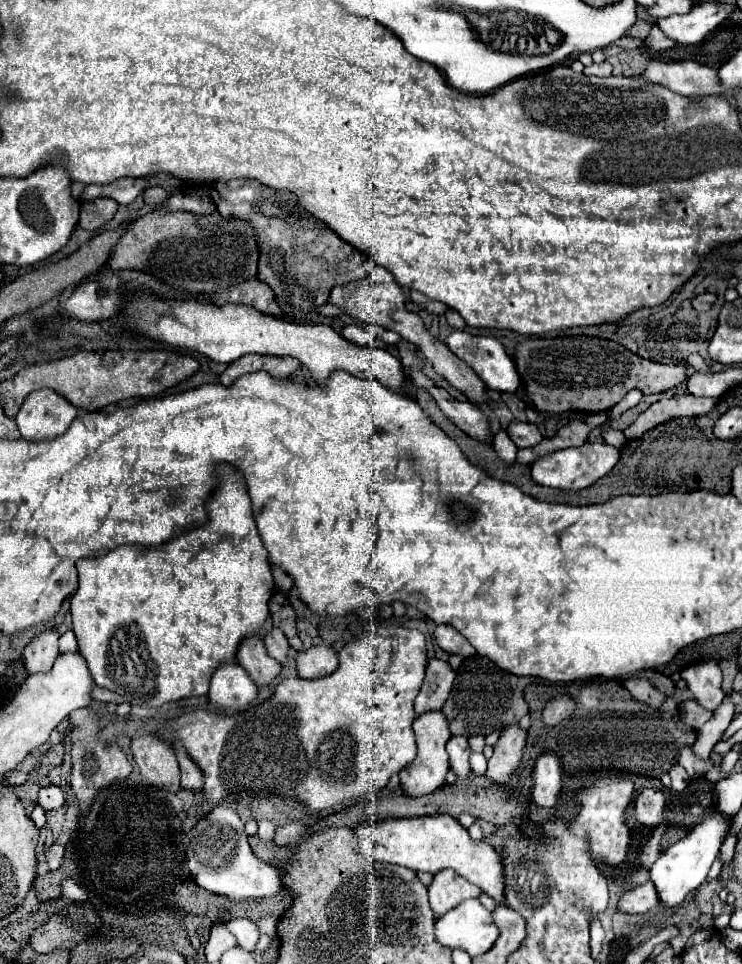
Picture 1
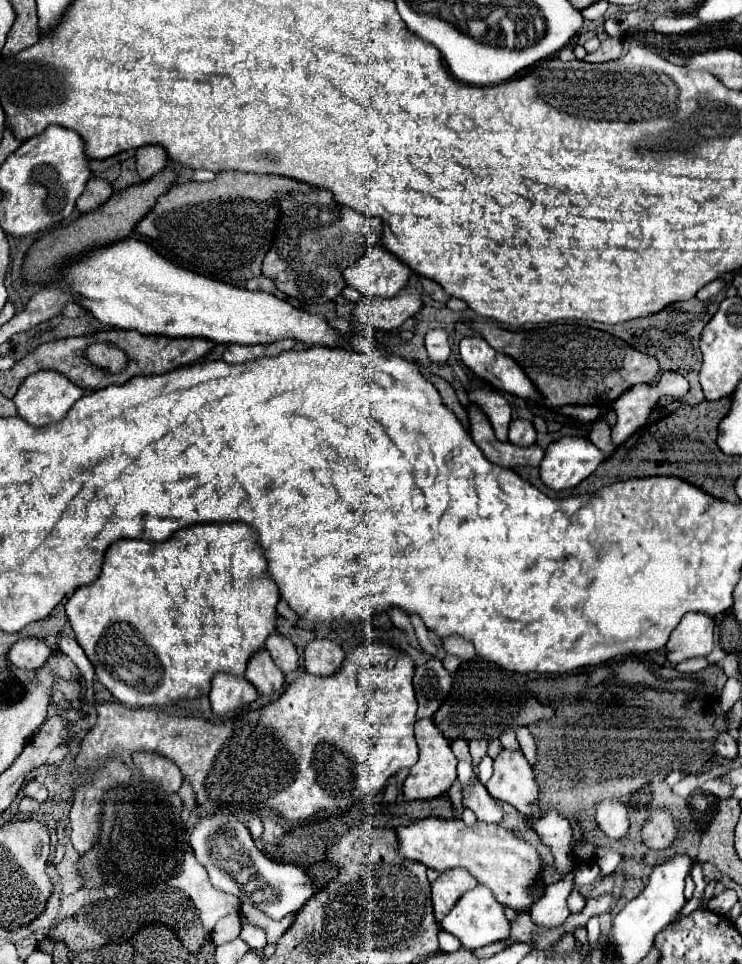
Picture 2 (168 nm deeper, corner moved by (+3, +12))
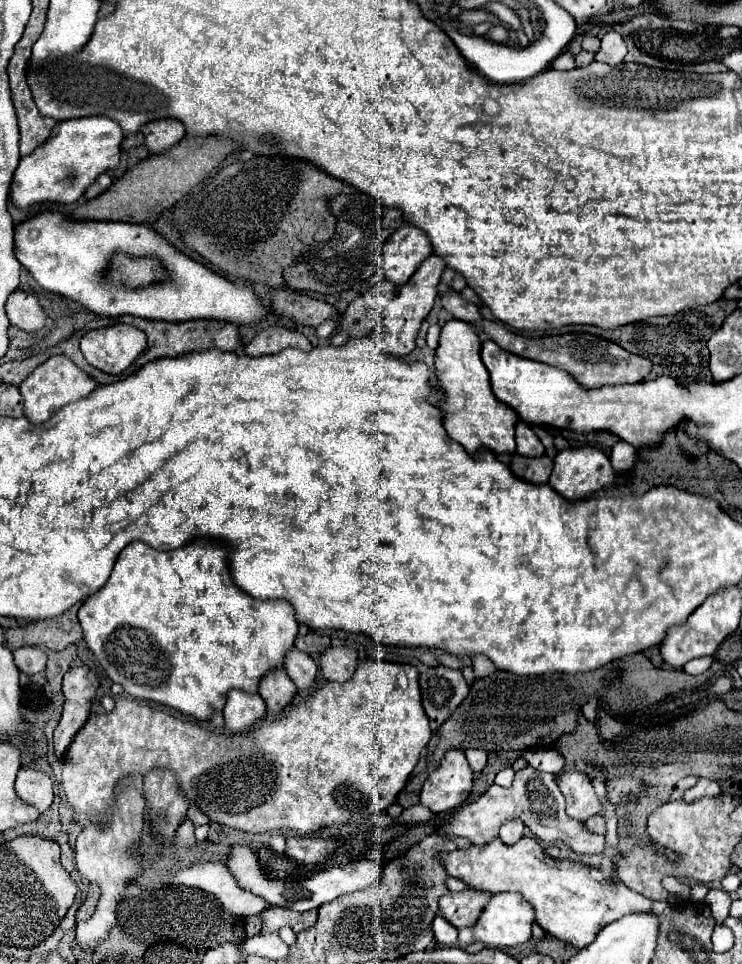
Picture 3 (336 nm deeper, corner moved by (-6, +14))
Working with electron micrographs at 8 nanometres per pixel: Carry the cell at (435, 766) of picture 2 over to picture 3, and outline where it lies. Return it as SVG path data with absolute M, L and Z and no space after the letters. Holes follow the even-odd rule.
M451 750L443 756L443 764L425 780L421 804L431 812L451 812L463 806L473 790L473 772L461 750Z

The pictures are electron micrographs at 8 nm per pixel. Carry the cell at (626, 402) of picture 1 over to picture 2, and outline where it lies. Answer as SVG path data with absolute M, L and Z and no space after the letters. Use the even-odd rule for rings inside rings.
M600 416L600 418L592 424L590 440L592 440L600 450L604 450L606 456L612 454L614 446L612 446L612 442L610 442L610 426L604 422L604 416Z

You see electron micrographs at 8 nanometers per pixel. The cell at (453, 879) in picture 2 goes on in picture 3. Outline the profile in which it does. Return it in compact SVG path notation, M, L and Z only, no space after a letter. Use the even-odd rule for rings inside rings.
M473 888L457 894L447 894L439 900L439 912L451 922L455 928L475 926L479 920L483 908L487 906L491 894L487 892L475 892Z

